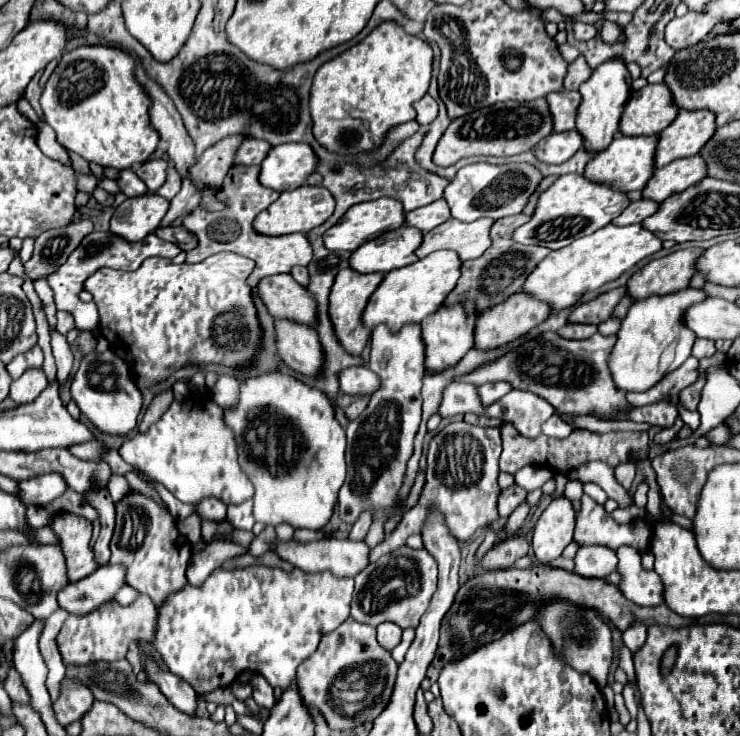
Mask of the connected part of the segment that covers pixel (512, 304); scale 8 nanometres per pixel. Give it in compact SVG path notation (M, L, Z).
M516 293L516 297L508 297L504 305L496 305L496 309L488 309L488 313L482 313L476 321L474 329L474 349L480 351L492 351L502 345L508 345L534 327L538 327L548 317L548 305L540 305L540 301L532 301L530 297L524 297L524 293Z

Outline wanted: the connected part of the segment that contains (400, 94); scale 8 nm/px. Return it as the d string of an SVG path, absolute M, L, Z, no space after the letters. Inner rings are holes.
M382 21L364 41L340 53L338 57L326 61L318 69L310 93L310 113L314 119L316 139L338 155L360 153L380 145L390 127L398 123L406 123L416 117L412 103L424 97L430 87L432 61L434 61L434 51L426 41L408 35L404 27L394 21Z

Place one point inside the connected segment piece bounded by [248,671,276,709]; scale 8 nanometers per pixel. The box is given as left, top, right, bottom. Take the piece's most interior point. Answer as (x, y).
(263, 695)

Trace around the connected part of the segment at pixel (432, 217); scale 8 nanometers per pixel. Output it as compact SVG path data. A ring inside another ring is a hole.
M438 199L426 207L418 207L410 213L406 213L406 225L410 227L416 227L420 231L430 231L434 227L438 227L440 223L448 221L450 219L450 209L446 205L444 199Z

